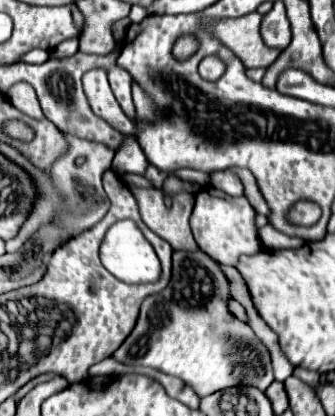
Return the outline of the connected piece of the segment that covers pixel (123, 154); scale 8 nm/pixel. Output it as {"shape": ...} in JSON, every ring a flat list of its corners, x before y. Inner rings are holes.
{"shape":[[126,141,114,155,114,163,112,163,112,169,118,171,118,173,138,173,138,175,144,175,146,169,148,169,148,159,144,155,144,151,140,149,138,141]]}

